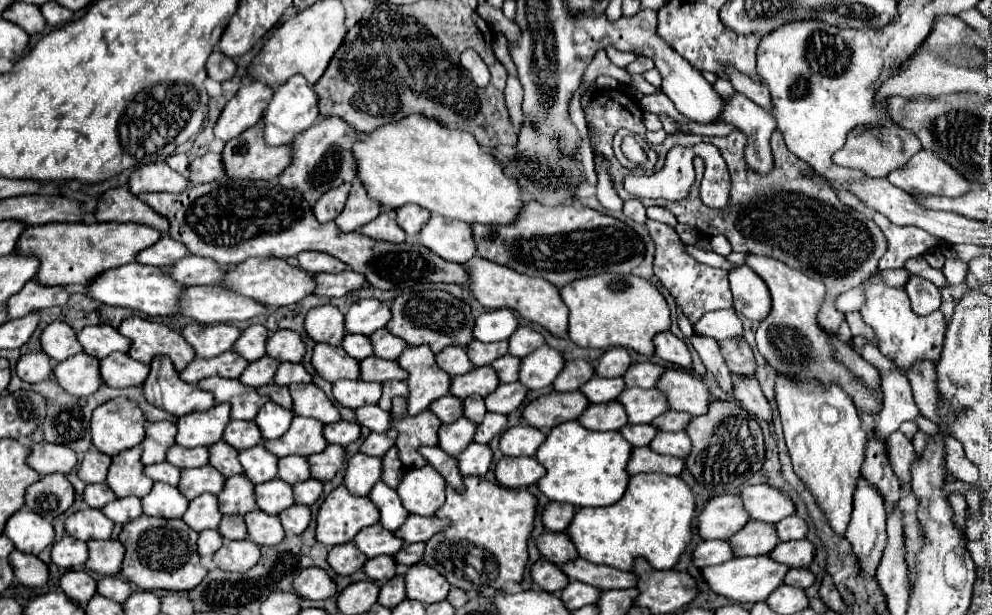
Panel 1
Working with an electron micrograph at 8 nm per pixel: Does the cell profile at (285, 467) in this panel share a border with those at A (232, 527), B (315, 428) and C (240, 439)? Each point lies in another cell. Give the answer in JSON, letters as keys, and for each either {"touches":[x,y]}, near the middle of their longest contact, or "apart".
{"A":"apart","B":{"touches":[294,454]},"C":"apart"}

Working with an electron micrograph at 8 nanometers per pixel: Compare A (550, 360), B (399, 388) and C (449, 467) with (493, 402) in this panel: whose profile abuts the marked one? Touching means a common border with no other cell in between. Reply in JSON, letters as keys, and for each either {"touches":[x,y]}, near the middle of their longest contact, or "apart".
{"A":{"touches":[523,384]},"B":"apart","C":"apart"}

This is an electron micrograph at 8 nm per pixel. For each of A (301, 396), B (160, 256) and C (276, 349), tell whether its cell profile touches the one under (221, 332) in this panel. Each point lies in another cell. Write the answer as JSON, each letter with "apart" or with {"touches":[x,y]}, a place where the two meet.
{"A":"apart","B":"apart","C":"apart"}

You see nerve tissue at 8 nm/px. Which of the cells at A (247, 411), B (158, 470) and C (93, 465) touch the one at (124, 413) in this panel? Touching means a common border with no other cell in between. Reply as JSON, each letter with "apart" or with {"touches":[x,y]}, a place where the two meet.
{"A":"apart","B":"apart","C":{"touches":[102,452]}}

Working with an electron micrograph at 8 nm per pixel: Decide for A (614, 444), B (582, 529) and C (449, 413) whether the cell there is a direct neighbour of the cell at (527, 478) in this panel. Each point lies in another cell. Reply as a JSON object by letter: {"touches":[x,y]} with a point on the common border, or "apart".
{"A":{"touches":[543,466]},"B":"apart","C":"apart"}

